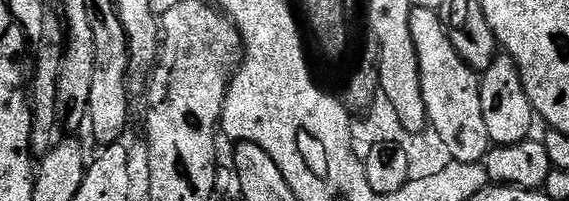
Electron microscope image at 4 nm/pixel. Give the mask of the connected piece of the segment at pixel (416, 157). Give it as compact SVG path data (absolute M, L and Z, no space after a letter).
M378 89L373 99L369 111L365 117L355 120L351 124L353 139L353 153L363 161L365 161L373 151L383 147L397 147L411 158L408 163L409 180L425 179L433 175L439 175L453 162L453 157L448 145L444 143L444 139L440 138L440 133L433 129L428 129L423 134L413 134L407 131L400 120L400 115L392 103L392 99L388 98L386 92Z

